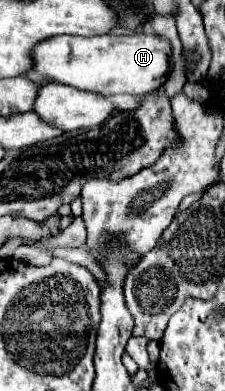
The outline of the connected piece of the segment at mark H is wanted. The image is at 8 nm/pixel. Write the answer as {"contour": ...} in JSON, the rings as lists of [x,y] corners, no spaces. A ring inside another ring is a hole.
{"contour":[[[157,34],[129,36],[53,36],[35,46],[35,72],[81,90],[103,96],[133,94],[145,96],[165,86],[171,76],[171,44]]]}

